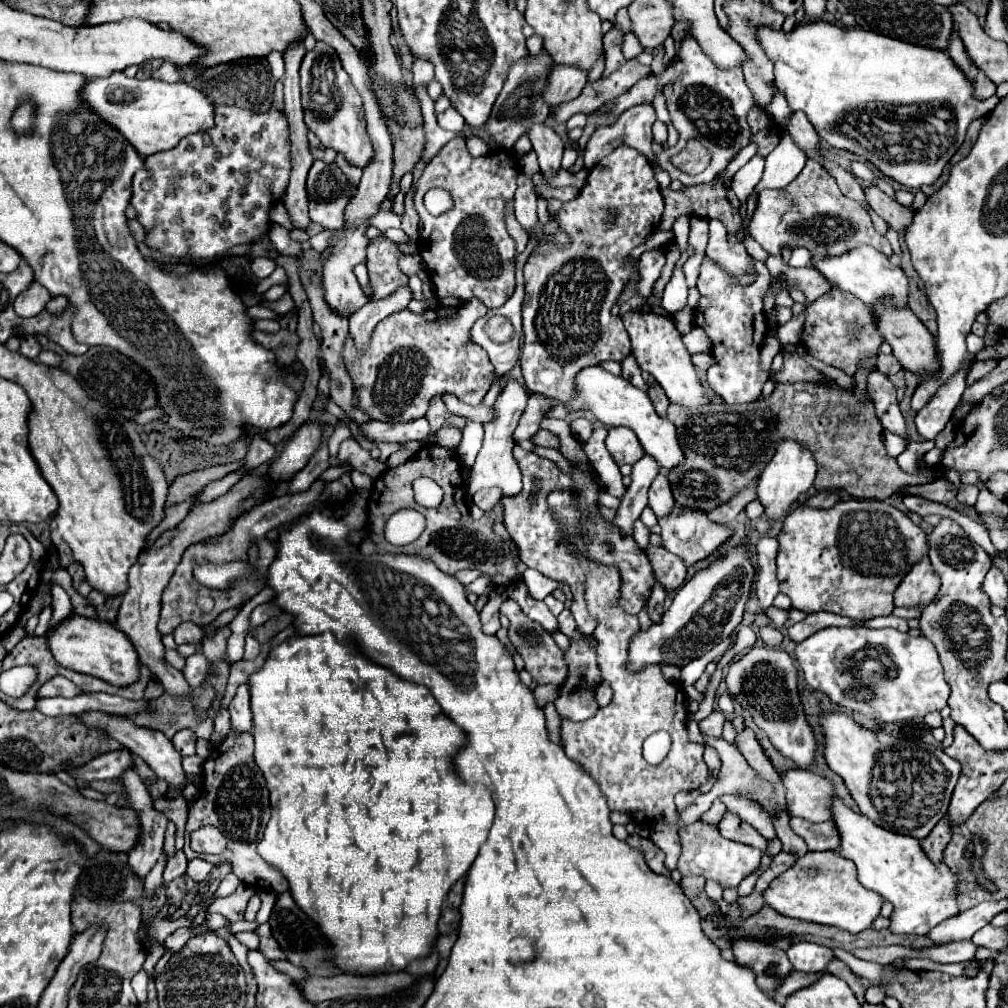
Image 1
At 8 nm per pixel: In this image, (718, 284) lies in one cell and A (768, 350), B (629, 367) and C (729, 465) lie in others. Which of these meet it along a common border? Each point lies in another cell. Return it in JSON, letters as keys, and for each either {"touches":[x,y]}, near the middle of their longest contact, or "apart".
{"A":{"touches":[759,356]},"B":"apart","C":{"touches":[741,404]}}

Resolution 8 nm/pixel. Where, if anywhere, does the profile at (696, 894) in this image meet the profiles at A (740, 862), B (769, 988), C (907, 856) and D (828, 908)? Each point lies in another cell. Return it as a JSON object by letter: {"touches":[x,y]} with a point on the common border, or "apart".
{"A":{"touches":[695,875]},"B":{"touches":[760,941]},"C":{"touches":[905,934]},"D":{"touches":[815,921]}}

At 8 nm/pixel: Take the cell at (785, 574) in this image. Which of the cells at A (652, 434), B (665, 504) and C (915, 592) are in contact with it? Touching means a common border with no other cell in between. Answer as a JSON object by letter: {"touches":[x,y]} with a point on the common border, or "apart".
{"A":"apart","B":"apart","C":{"touches":[902,579]}}

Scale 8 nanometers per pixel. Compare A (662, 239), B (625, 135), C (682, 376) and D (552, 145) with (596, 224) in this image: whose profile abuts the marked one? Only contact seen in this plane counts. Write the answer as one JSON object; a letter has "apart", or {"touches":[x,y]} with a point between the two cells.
{"A":{"touches":[652,233]},"B":{"touches":[617,147]},"C":{"touches":[627,333]},"D":"apart"}

